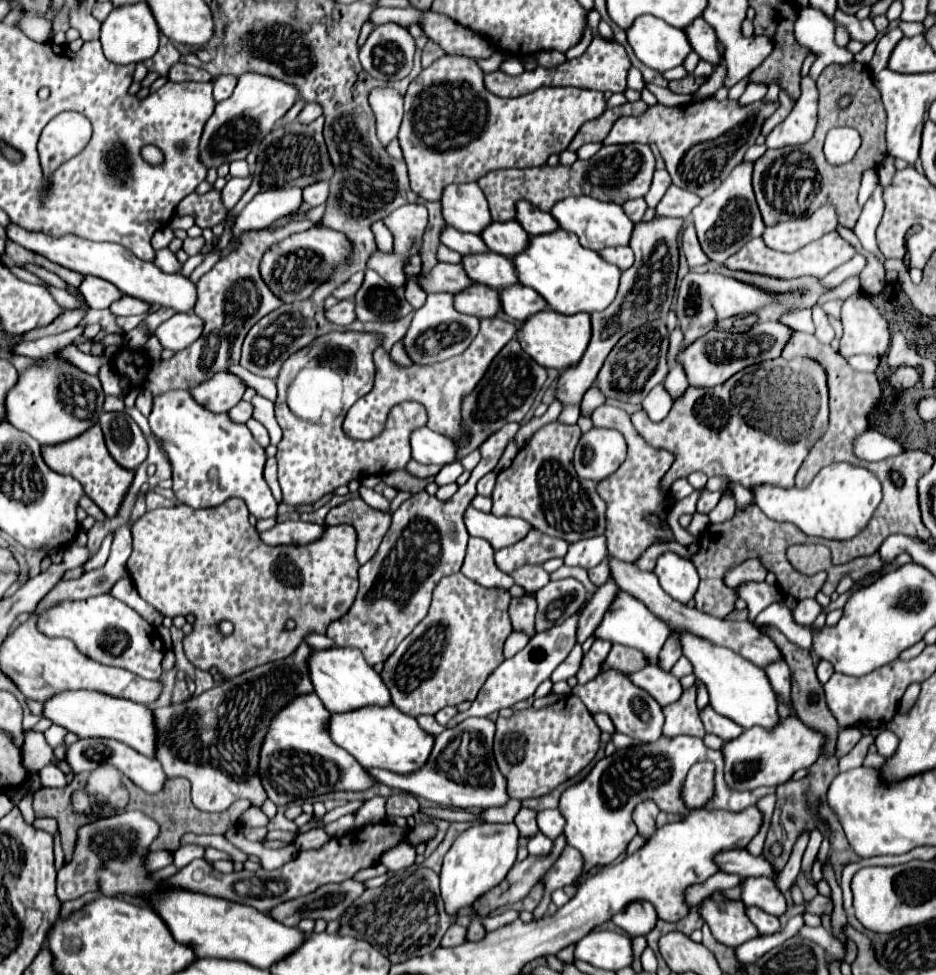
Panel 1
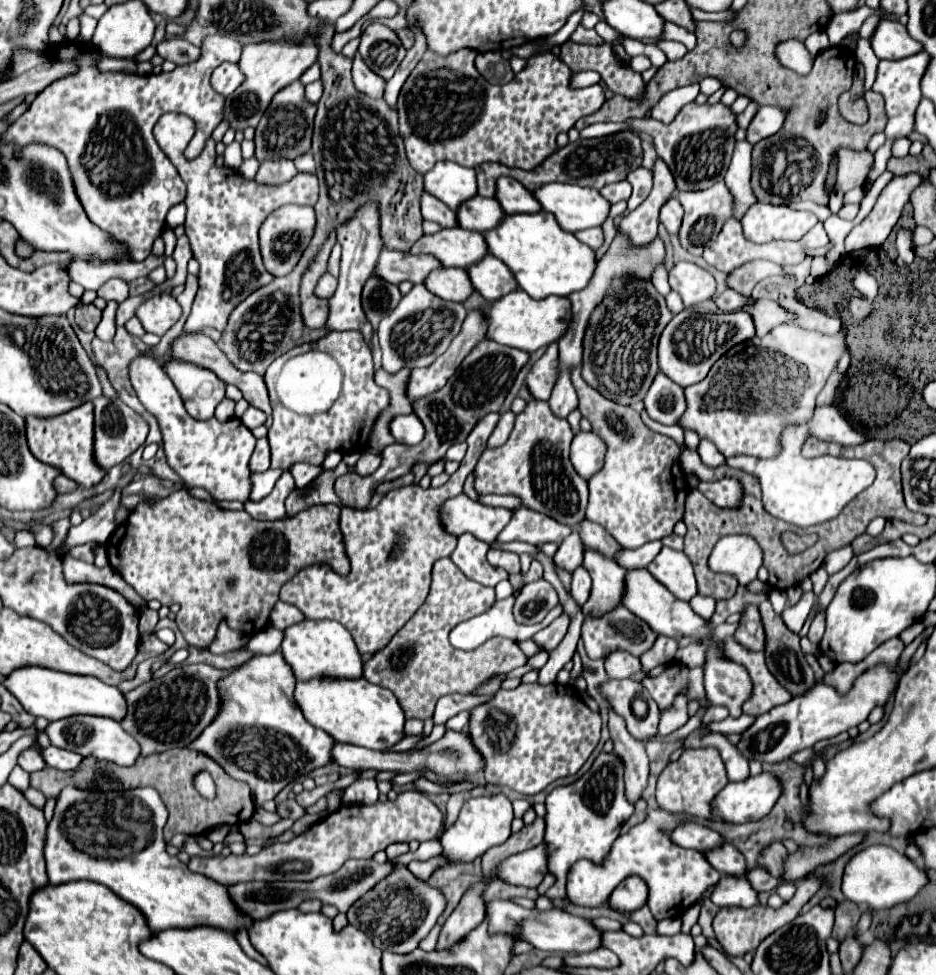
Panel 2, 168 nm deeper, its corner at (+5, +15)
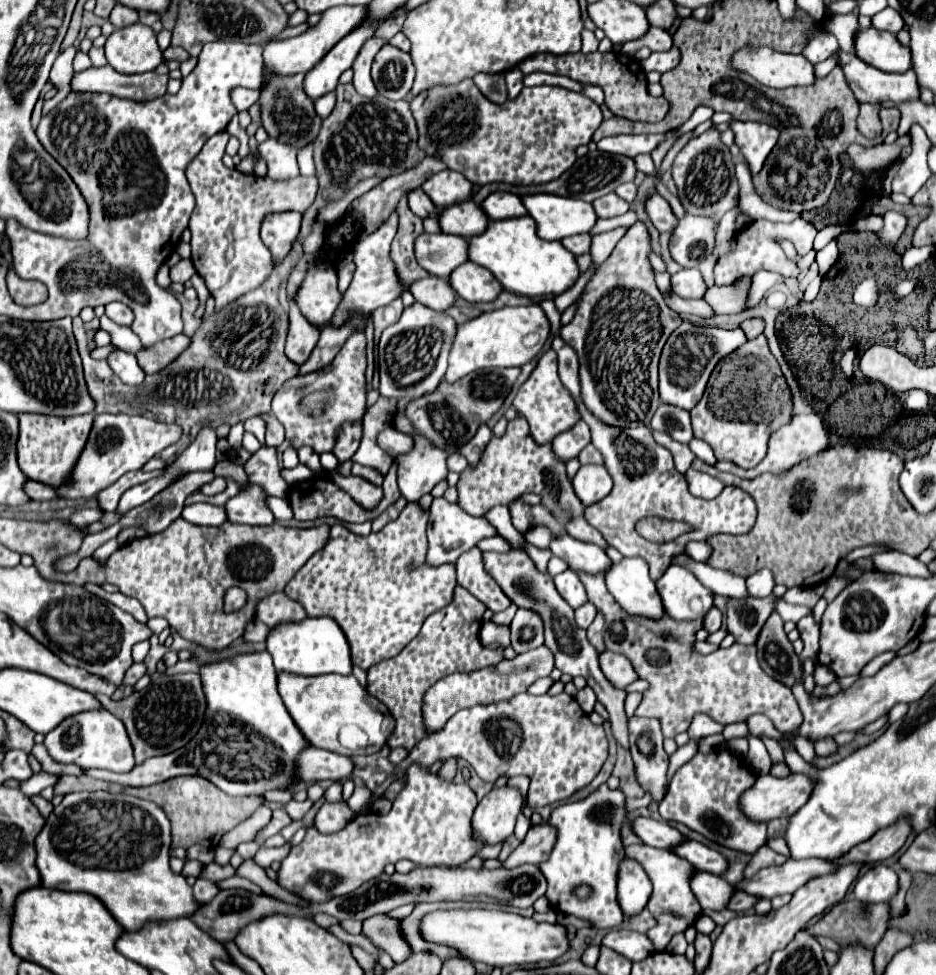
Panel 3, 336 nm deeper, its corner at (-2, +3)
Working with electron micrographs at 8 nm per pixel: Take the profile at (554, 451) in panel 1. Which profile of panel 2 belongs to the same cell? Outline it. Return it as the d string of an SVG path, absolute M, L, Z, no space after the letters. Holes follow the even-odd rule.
M530 400L526 410L516 416L508 442L496 450L486 450L474 472L474 488L480 494L506 494L522 500L522 506L542 512L566 526L578 526L586 518L588 480L572 466L568 450L574 432L566 418L556 416L548 402Z

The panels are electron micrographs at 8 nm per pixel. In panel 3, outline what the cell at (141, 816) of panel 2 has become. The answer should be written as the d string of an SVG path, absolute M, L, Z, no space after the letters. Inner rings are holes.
M73 792L63 798L59 806L47 816L45 826L35 838L37 870L41 874L41 886L87 892L103 902L103 906L115 916L117 924L125 930L139 930L145 920L171 920L185 918L199 904L193 900L191 886L181 874L169 868L169 846L171 846L171 824L157 808L147 800L139 800L127 794L109 792Z

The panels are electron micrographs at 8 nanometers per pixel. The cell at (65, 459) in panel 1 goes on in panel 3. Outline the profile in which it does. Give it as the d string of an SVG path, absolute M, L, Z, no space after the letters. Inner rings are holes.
M17 414L19 418L19 438L17 438L17 464L21 472L29 480L37 480L49 486L61 484L65 476L69 476L69 468L73 468L73 460L77 460L77 452L85 446L89 436L89 428L93 424L93 414L57 418L47 414Z

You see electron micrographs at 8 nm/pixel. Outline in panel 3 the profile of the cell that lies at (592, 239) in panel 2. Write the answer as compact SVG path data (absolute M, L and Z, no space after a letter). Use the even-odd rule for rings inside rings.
M589 234L569 236L569 238L561 240L561 244L563 244L569 252L573 252L575 256L577 256L577 254L585 254L585 252L589 252L589 246L591 246L591 236L589 236Z

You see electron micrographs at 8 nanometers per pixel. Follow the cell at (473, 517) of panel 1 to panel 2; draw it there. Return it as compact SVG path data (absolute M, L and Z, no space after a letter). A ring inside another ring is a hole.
M458 494L446 500L442 508L442 524L450 534L464 534L470 532L480 540L492 544L504 526L512 518L512 510L508 508L492 508L484 506L466 494Z

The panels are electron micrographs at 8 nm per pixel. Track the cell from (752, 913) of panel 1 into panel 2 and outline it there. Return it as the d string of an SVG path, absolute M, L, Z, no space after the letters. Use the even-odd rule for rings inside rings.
M722 876L722 880L716 884L712 898L716 906L740 906L740 908L752 908L758 906L758 892L750 886L748 880L730 880L730 876Z

